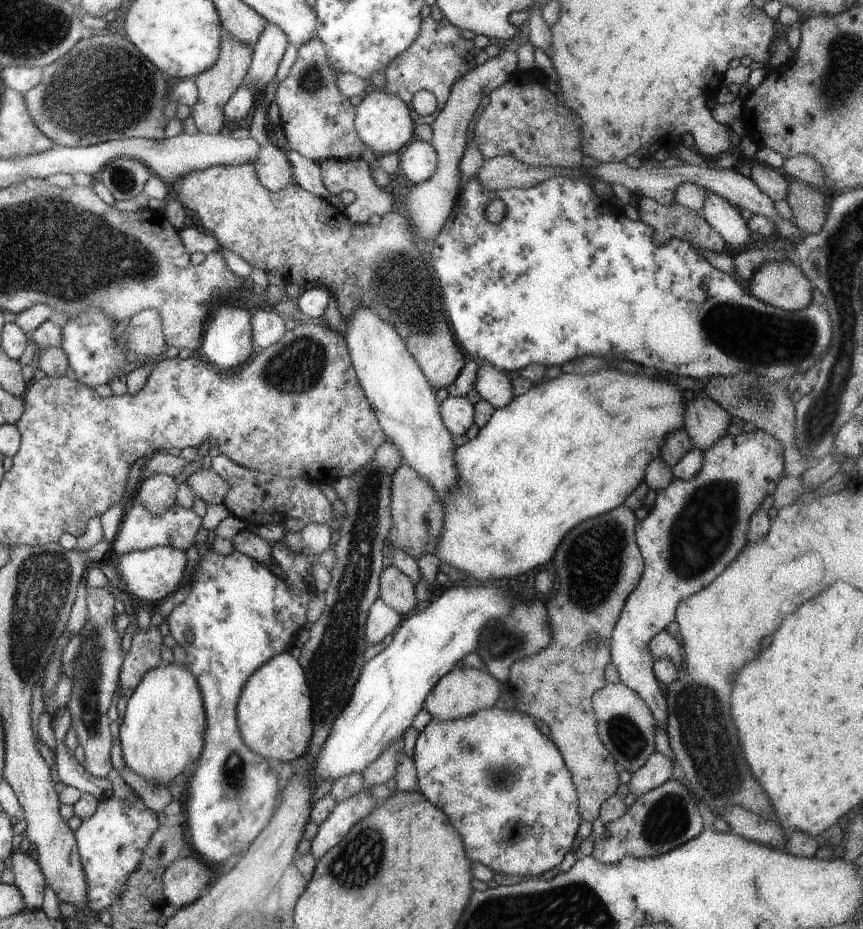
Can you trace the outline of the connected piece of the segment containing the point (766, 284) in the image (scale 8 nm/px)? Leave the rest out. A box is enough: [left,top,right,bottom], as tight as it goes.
[748,261,814,311]

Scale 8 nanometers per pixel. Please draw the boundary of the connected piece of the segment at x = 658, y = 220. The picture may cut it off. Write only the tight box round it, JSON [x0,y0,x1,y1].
[637,196,728,253]

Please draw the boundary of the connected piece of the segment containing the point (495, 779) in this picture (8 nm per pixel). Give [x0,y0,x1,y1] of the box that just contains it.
[412,707,581,879]

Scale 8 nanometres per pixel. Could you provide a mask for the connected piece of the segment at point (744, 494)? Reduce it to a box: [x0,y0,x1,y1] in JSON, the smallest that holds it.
[610,429,785,726]

